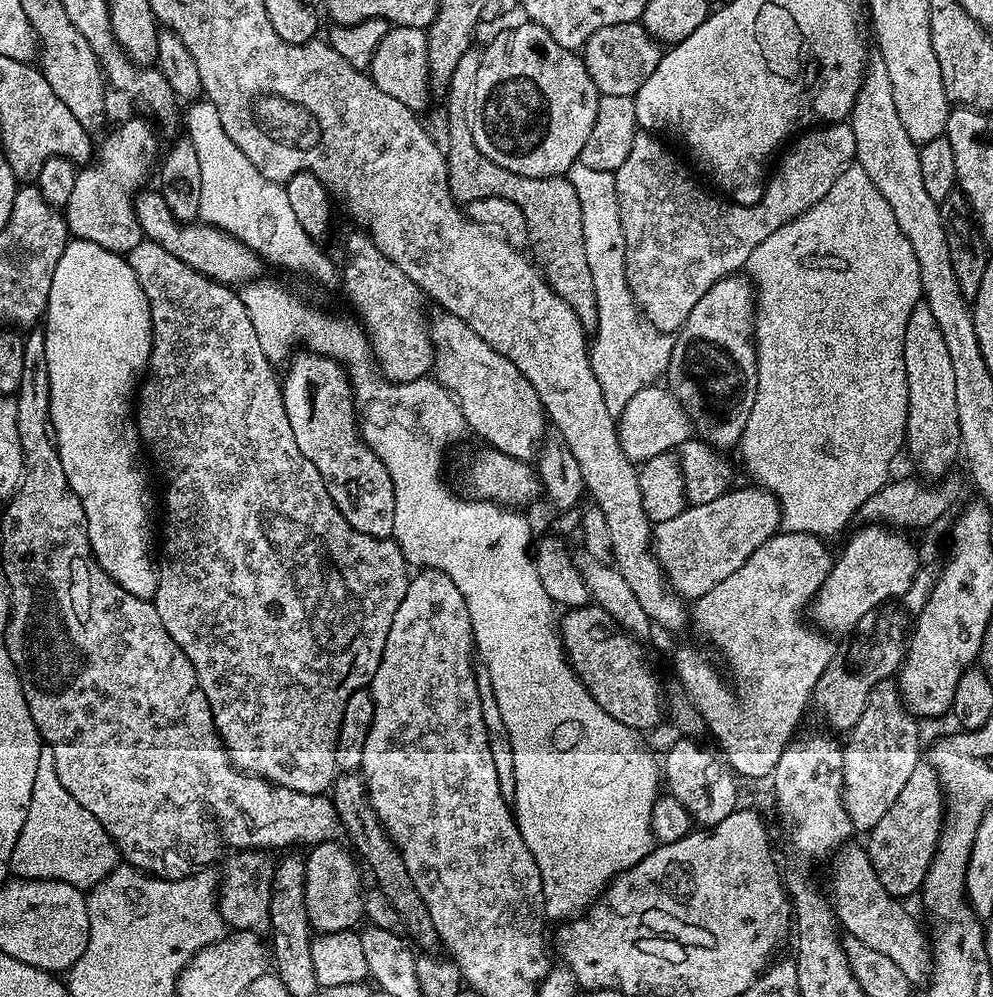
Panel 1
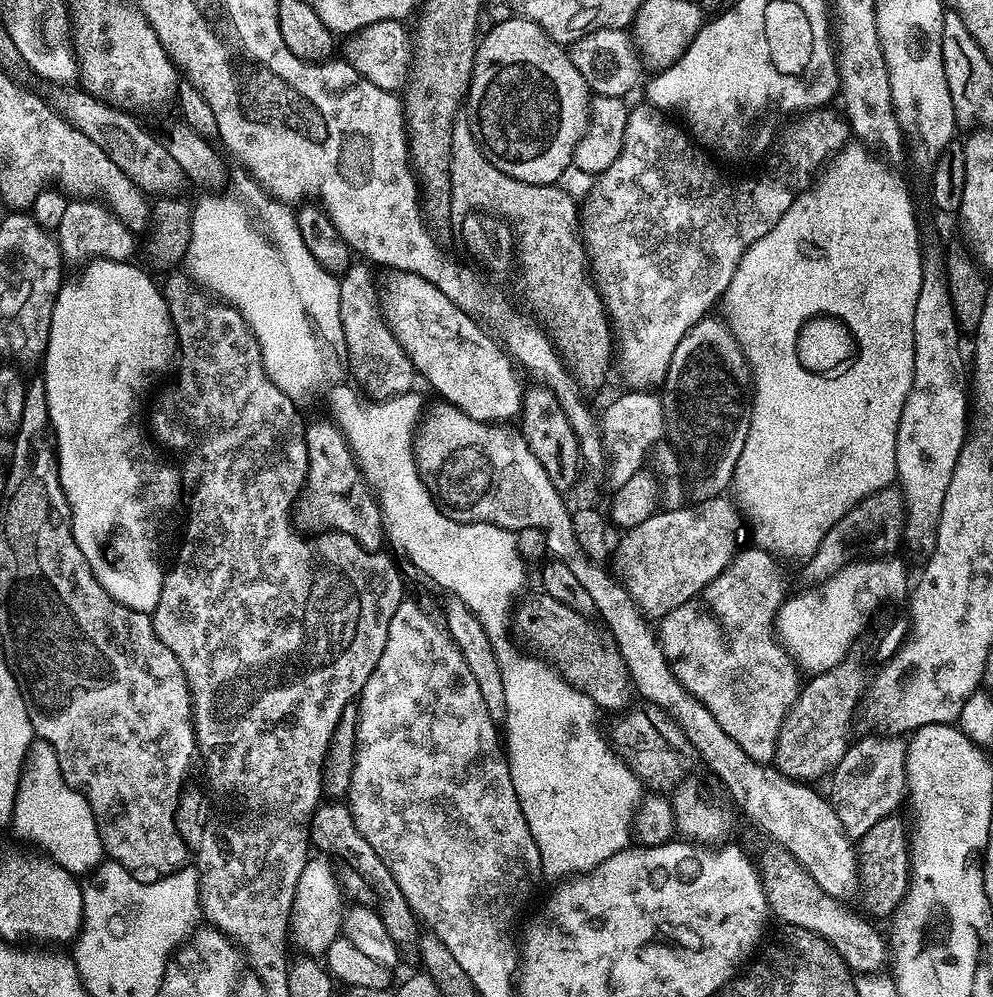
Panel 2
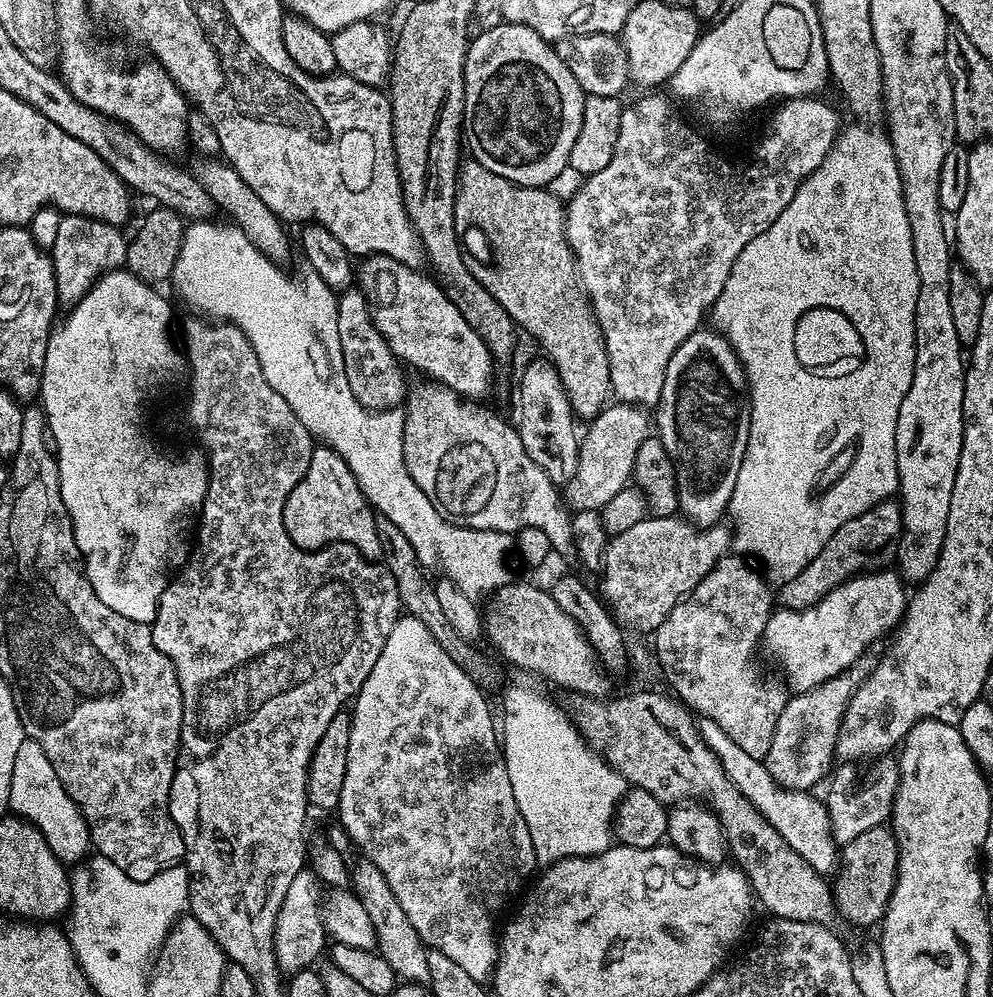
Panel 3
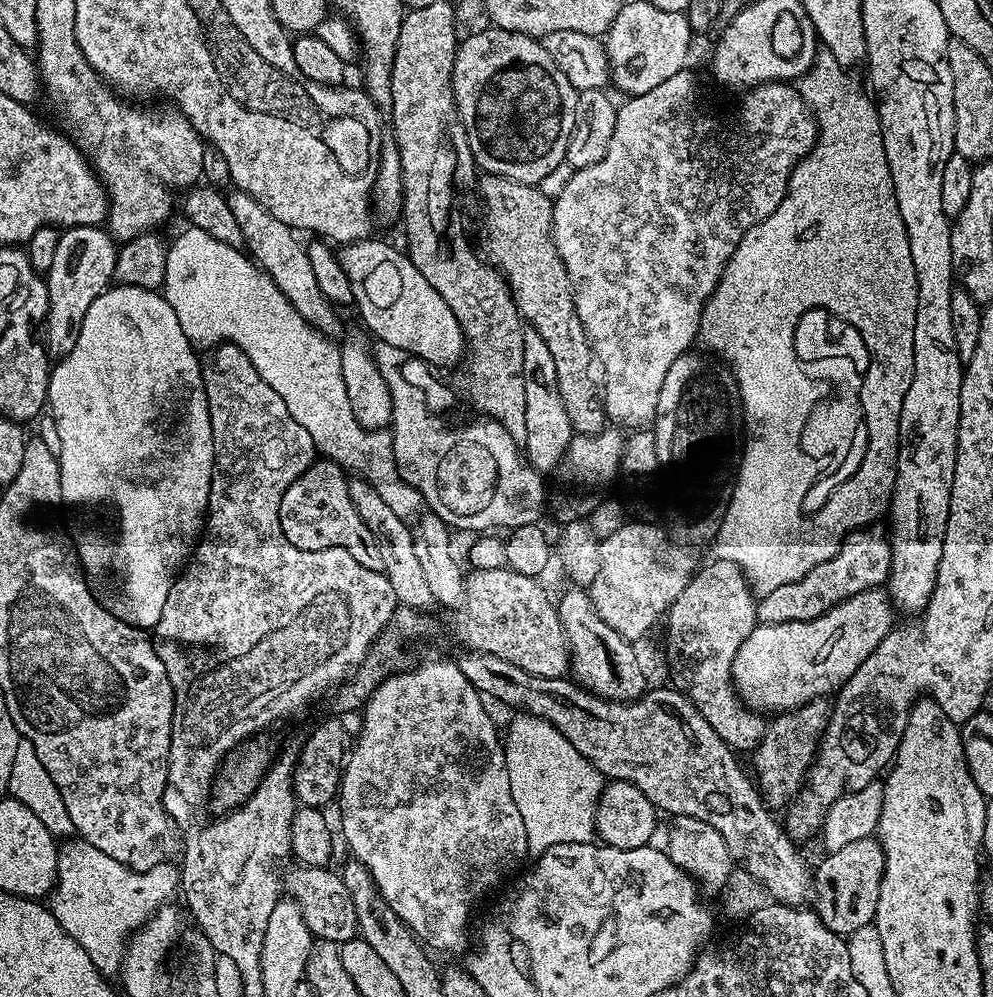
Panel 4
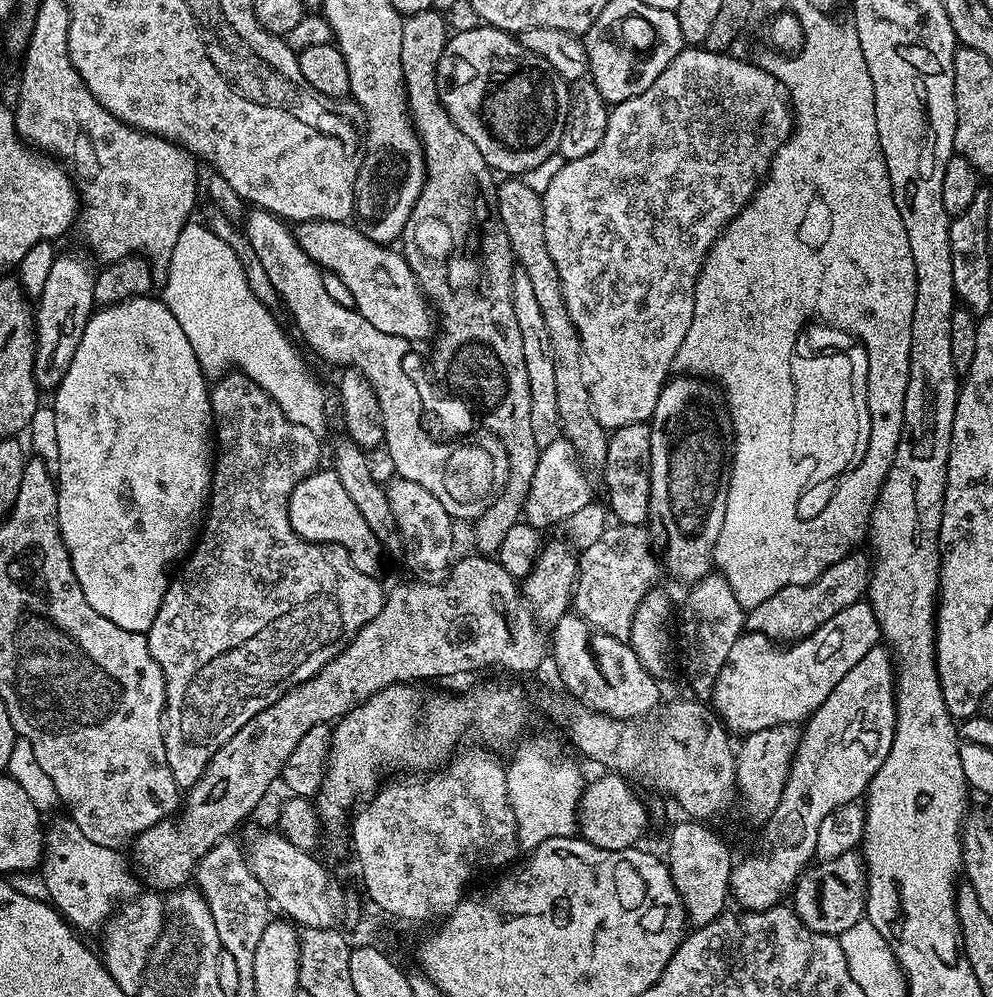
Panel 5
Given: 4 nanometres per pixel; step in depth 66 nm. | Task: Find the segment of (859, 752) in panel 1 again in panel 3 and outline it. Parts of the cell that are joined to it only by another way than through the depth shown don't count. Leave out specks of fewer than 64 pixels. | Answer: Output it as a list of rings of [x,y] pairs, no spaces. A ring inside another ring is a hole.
[[[885,754],[875,761],[873,768],[868,768],[859,776],[853,765],[848,762],[841,763],[835,769],[831,777],[832,785],[828,788],[826,803],[828,805],[828,817],[830,818],[830,830],[837,845],[843,846],[854,842],[858,834],[866,830],[883,825],[892,815],[892,803],[898,790],[900,781],[899,763],[891,755]]]

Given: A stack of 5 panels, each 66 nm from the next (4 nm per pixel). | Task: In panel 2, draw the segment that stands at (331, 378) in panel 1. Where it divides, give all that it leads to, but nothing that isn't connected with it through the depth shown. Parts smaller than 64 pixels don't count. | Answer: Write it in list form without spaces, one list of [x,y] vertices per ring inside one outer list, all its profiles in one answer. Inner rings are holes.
[[[316,420],[310,423],[304,430],[304,441],[308,451],[308,482],[307,491],[312,491],[312,500],[316,503],[316,508],[320,511],[320,516],[325,520],[329,529],[350,534],[350,538],[357,540],[363,548],[371,552],[379,552],[385,547],[386,535],[384,532],[384,513],[380,510],[380,502],[367,477],[364,476],[363,469],[360,468],[359,461],[356,460],[350,446],[339,425],[328,420]]]

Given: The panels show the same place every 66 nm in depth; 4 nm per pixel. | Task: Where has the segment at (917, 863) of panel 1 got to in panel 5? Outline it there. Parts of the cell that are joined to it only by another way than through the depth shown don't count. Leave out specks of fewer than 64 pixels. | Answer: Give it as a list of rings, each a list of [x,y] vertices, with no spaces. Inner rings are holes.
[[[853,850],[838,858],[813,863],[801,872],[791,893],[790,904],[802,923],[818,934],[838,938],[843,932],[850,930],[854,922],[863,920],[866,916],[867,872],[864,869],[863,855]]]

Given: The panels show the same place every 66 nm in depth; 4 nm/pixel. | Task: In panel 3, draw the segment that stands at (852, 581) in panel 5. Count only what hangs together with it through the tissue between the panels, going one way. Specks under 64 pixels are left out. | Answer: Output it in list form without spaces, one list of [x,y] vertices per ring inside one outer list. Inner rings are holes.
[[[895,499],[884,500],[876,504],[866,514],[858,514],[858,518],[850,518],[850,522],[842,522],[838,530],[834,530],[834,538],[826,542],[826,546],[794,578],[790,578],[778,588],[778,604],[780,608],[809,608],[817,604],[830,590],[834,590],[851,576],[859,576],[869,566],[884,570],[888,564],[897,559],[900,543],[900,506]]]

